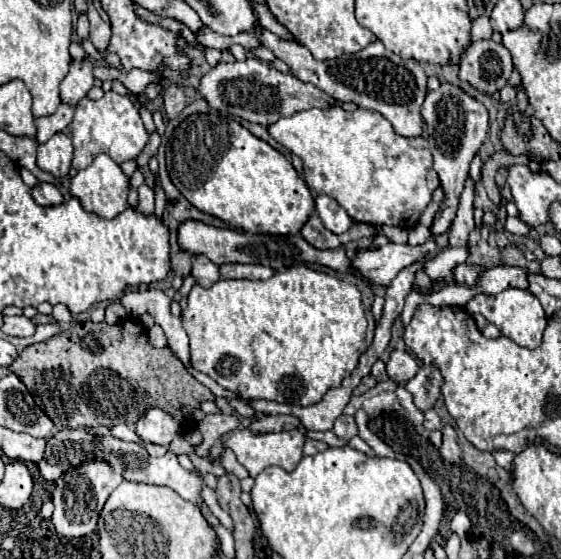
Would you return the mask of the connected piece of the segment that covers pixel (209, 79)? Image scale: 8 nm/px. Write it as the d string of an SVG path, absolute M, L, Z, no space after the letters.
M249 56L243 62L219 62L201 78L199 94L207 100L211 108L231 116L239 116L249 122L257 122L261 126L275 124L281 116L293 116L301 110L327 110L329 106L335 106L335 100L317 86L301 82L291 72L279 72L271 64L261 62L255 56Z

